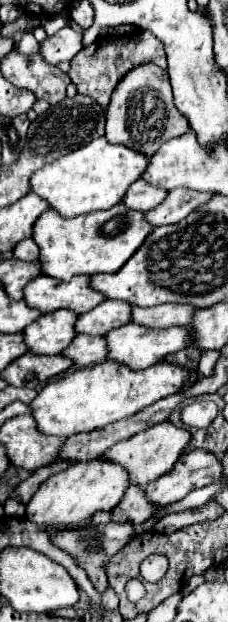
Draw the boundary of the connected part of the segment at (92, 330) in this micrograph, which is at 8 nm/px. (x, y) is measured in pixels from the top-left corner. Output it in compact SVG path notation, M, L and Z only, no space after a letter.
M104 300L94 310L78 316L76 332L78 334L108 334L114 328L132 322L132 304L124 304L124 300Z

